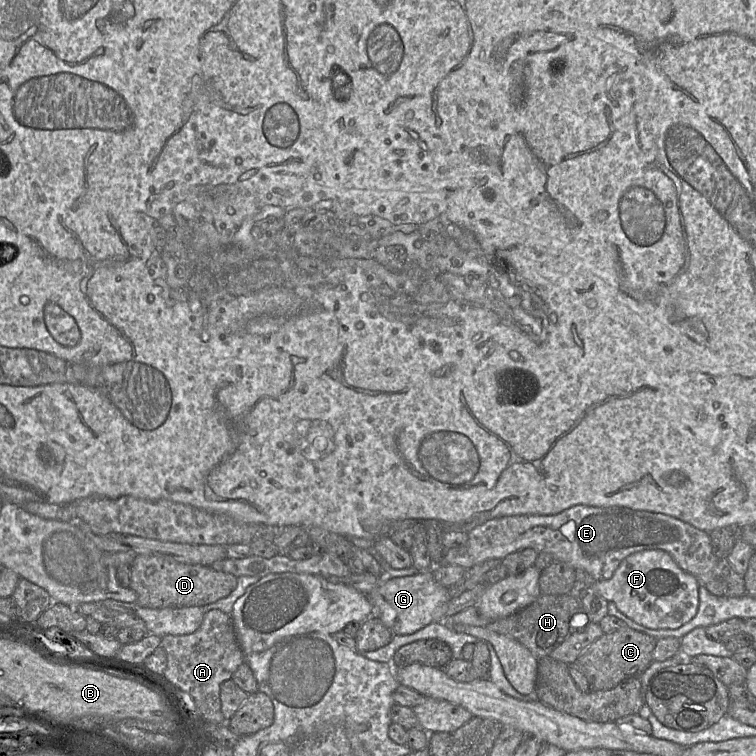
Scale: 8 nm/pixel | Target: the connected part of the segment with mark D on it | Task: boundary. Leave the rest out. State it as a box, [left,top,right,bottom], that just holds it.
[130,554,237,608]

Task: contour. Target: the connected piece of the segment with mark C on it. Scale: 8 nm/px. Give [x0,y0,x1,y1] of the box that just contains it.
[575,626,656,690]

